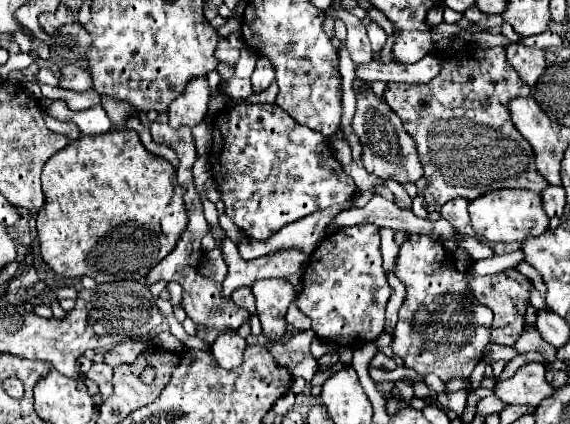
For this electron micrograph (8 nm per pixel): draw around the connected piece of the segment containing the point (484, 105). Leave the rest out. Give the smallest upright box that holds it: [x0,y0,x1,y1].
[384,47,548,205]

